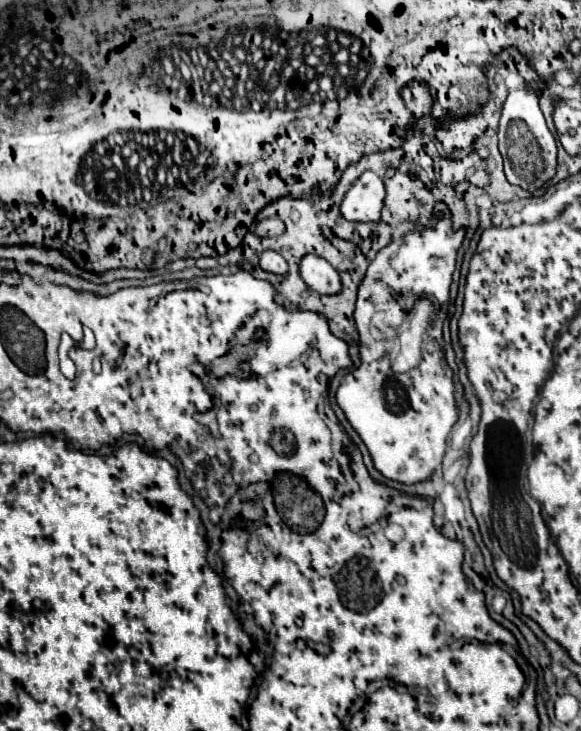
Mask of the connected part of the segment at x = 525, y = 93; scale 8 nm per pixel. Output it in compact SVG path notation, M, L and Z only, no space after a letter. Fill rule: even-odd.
M520 85L508 93L498 127L500 153L504 157L504 173L512 185L520 185L528 191L540 189L556 173L556 139L550 133L546 119L538 105L538 95L530 85Z

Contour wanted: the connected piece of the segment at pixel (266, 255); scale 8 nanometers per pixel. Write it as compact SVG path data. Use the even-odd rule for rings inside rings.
M266 249L260 255L260 267L266 269L266 271L272 271L272 273L282 273L282 275L288 271L286 259L278 251L274 251L274 249Z

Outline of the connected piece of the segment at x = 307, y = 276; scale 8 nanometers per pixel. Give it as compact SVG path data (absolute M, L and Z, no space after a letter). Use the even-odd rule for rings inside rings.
M308 253L300 259L300 275L308 287L312 287L314 291L318 291L322 295L334 295L342 287L338 271L332 269L332 265L328 265L328 261L324 261L322 257L316 257L312 253Z

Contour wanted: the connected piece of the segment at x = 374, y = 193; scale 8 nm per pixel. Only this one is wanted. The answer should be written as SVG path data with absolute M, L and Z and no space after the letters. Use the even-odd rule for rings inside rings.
M364 171L346 191L340 211L348 221L378 221L384 201L384 183L372 171Z

